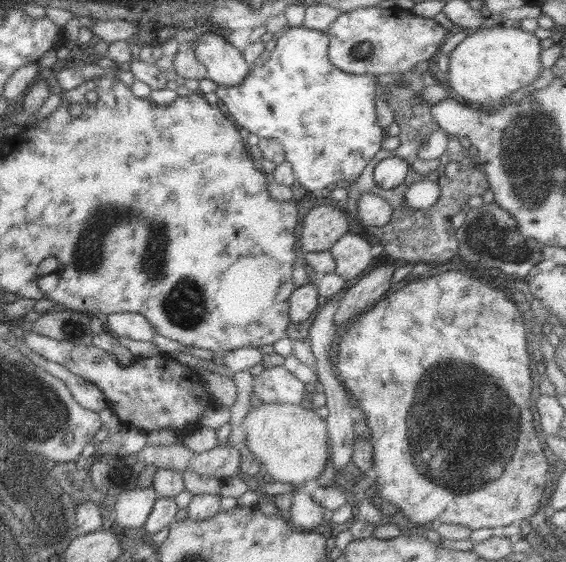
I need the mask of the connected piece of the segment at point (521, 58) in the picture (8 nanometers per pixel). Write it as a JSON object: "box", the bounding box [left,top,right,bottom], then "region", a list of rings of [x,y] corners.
{"box":[447,25,543,109],"region":[[[502,25],[477,29],[473,33],[469,33],[448,55],[449,70],[447,76],[449,76],[449,86],[455,94],[459,94],[467,102],[473,102],[475,107],[485,109],[503,107],[511,94],[537,80],[541,69],[543,69],[541,60],[539,60],[541,51],[543,51],[541,40],[529,31]]]}

